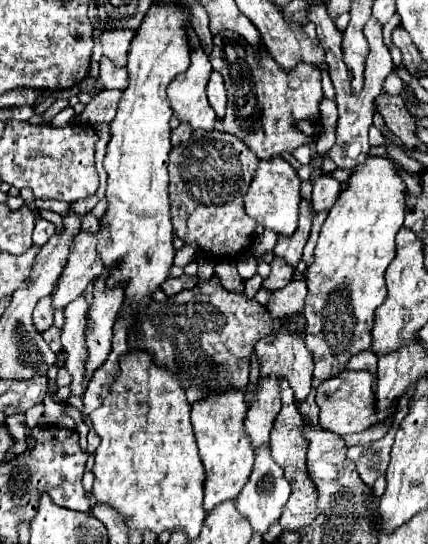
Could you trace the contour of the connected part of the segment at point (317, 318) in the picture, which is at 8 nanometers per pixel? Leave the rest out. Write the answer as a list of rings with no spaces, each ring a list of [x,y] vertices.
[[[368,156],[364,164],[354,166],[354,172],[346,180],[346,188],[340,192],[336,204],[328,212],[322,224],[320,238],[314,250],[314,264],[306,272],[308,296],[306,296],[306,348],[314,358],[314,378],[328,380],[336,376],[350,356],[368,350],[370,330],[374,326],[374,310],[386,298],[384,272],[394,258],[394,236],[404,224],[406,208],[406,184],[398,172],[398,164],[386,156]]]

